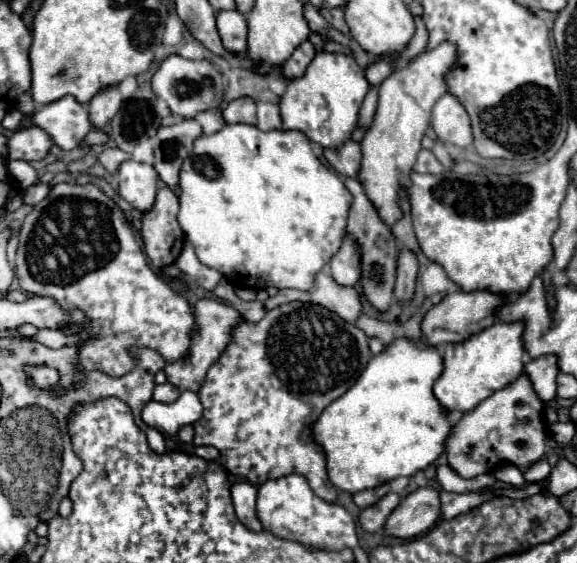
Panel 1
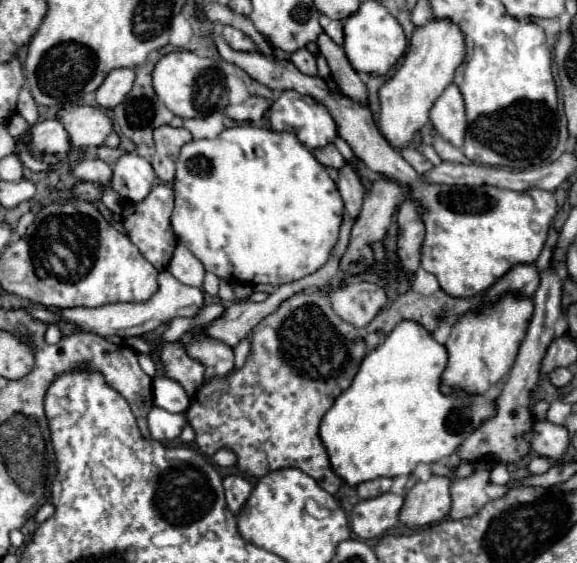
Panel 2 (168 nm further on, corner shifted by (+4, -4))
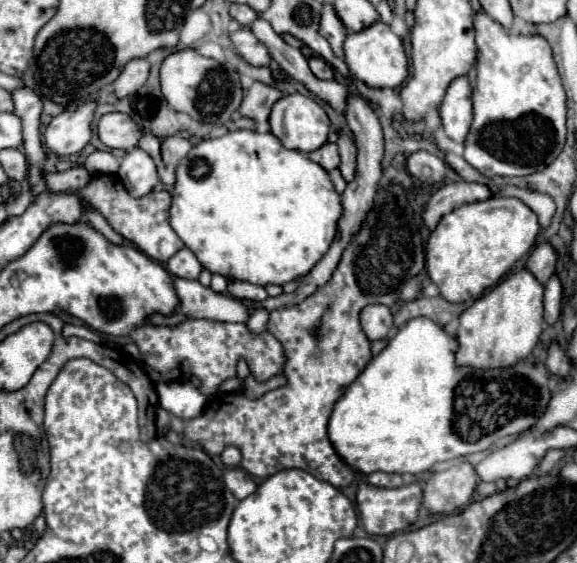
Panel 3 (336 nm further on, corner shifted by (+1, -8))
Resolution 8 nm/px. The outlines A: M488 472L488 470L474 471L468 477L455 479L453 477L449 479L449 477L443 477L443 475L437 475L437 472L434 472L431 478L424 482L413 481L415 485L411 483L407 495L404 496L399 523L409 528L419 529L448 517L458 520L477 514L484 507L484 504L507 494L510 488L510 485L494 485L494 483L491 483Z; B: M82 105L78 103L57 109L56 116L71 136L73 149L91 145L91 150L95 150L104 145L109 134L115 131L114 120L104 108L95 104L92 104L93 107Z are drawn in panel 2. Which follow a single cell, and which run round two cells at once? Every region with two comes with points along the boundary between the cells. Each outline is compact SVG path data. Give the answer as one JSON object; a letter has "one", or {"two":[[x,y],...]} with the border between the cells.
{"A":{"two":[[454,479],[450,486],[451,504],[448,512],[449,516]]},"B":"one"}

